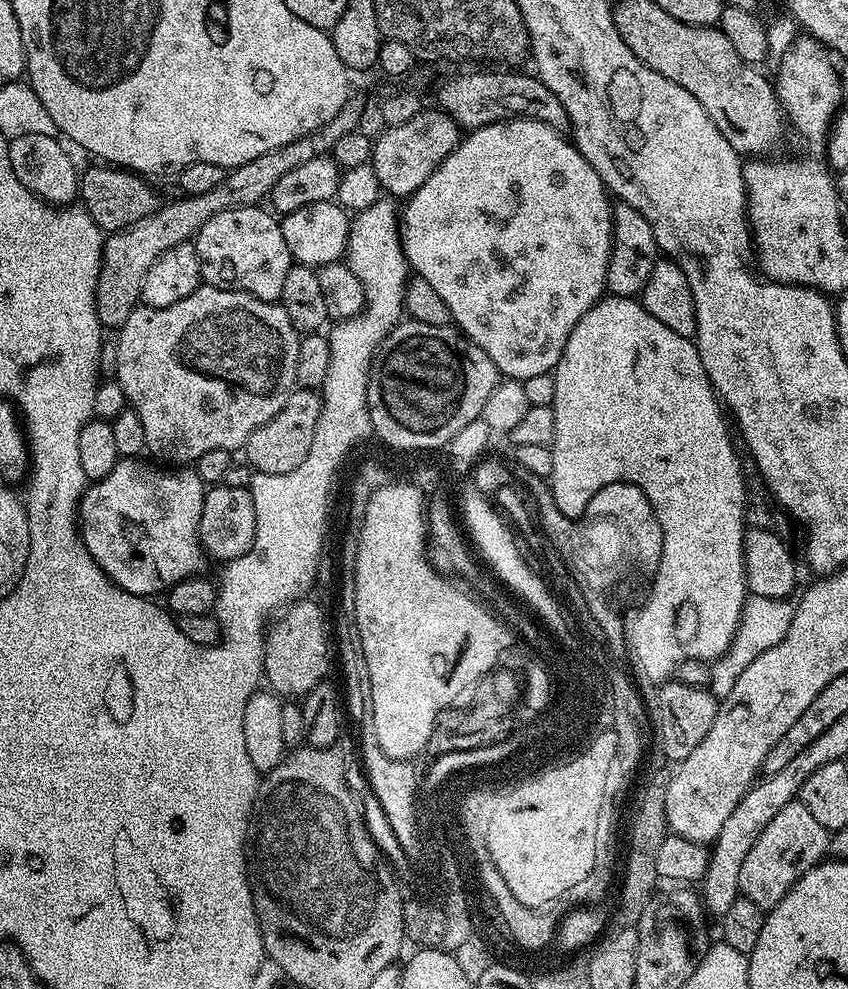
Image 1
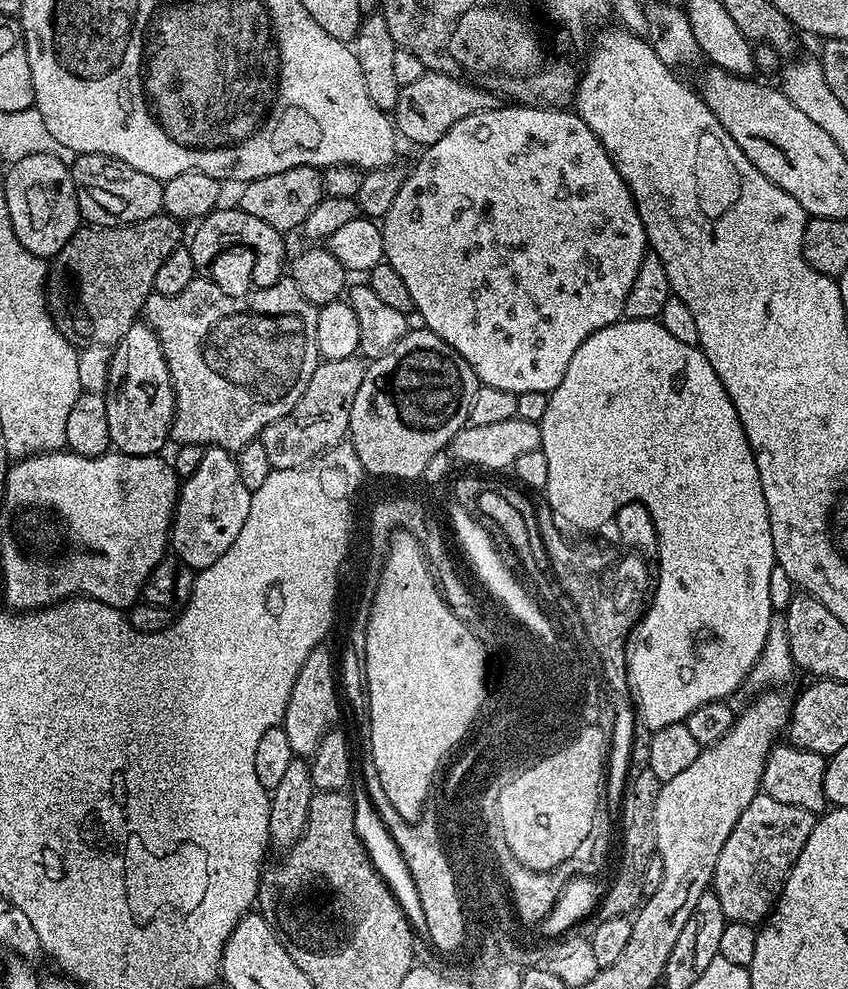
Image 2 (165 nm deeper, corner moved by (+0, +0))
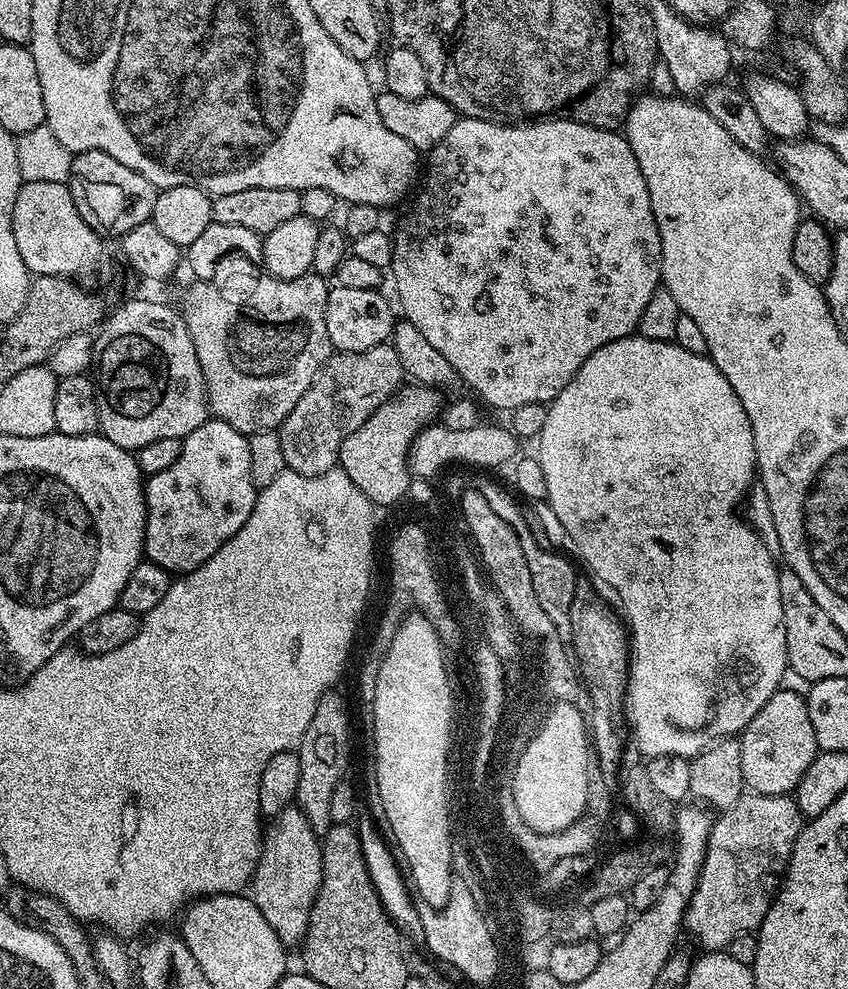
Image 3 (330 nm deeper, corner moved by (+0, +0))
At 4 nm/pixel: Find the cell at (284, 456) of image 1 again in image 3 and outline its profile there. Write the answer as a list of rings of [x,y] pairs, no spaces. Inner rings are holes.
[[[391,343],[361,352],[333,351],[318,370],[314,382],[310,382],[306,394],[298,398],[298,406],[294,406],[280,424],[285,469],[303,476],[317,476],[337,467],[342,442],[350,438],[378,406],[392,399],[405,380],[404,367]]]

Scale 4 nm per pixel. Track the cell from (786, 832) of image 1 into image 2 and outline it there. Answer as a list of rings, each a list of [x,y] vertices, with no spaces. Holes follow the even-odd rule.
[[[763,794],[742,810],[742,818],[734,822],[734,830],[730,830],[730,838],[726,838],[722,854],[718,854],[718,866],[714,866],[710,885],[722,902],[725,921],[738,920],[756,926],[767,917],[817,819],[815,812]]]

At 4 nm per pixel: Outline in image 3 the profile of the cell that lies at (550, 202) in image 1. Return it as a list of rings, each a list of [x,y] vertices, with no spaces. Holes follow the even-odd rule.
[[[460,118],[457,119],[454,126],[450,126],[450,134],[446,134],[446,138],[442,138],[442,142],[435,144],[432,151],[427,153],[426,160],[428,160],[428,169],[425,172],[423,169],[422,172],[422,176],[425,176],[424,185],[421,186],[420,193],[417,194],[416,201],[412,204],[412,209],[401,218],[400,225],[397,226],[396,232],[394,231],[392,236],[390,280],[400,284],[396,288],[396,296],[400,299],[401,310],[404,311],[403,319],[418,326],[418,330],[424,335],[426,342],[430,342],[430,346],[434,346],[434,350],[438,350],[438,354],[442,354],[442,358],[446,358],[446,362],[450,362],[450,366],[454,366],[457,377],[463,383],[465,380],[477,392],[475,395],[485,405],[488,403],[492,408],[511,410],[518,406],[526,406],[526,402],[548,404],[563,390],[566,382],[570,382],[570,378],[574,378],[574,374],[578,374],[578,366],[582,366],[582,362],[586,362],[586,358],[590,358],[590,354],[594,354],[594,350],[606,346],[606,342],[614,342],[618,338],[626,338],[636,332],[638,322],[642,318],[642,310],[646,310],[646,302],[650,302],[650,298],[654,298],[657,288],[661,287],[662,246],[654,210],[650,210],[650,190],[646,190],[646,178],[642,178],[642,170],[638,170],[638,158],[634,158],[634,150],[630,150],[627,136],[619,131],[611,128],[596,128],[593,124],[583,124],[577,120],[536,118],[531,122],[497,122],[478,118]]]

